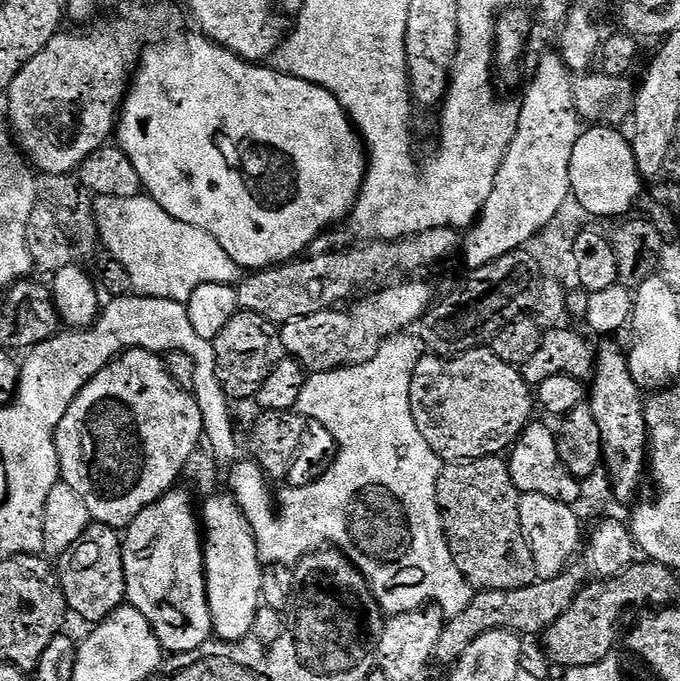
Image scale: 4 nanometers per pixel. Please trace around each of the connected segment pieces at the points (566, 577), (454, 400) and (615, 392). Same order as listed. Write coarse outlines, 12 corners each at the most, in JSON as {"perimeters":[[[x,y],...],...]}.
{"perimeters":[[[572,568],[520,588],[477,591],[445,623],[455,662],[494,628],[543,633],[585,583]],[[488,346],[425,359],[426,404],[469,457],[507,453],[533,389]],[[616,348],[599,349],[590,405],[612,464],[640,464],[648,424]]]}

